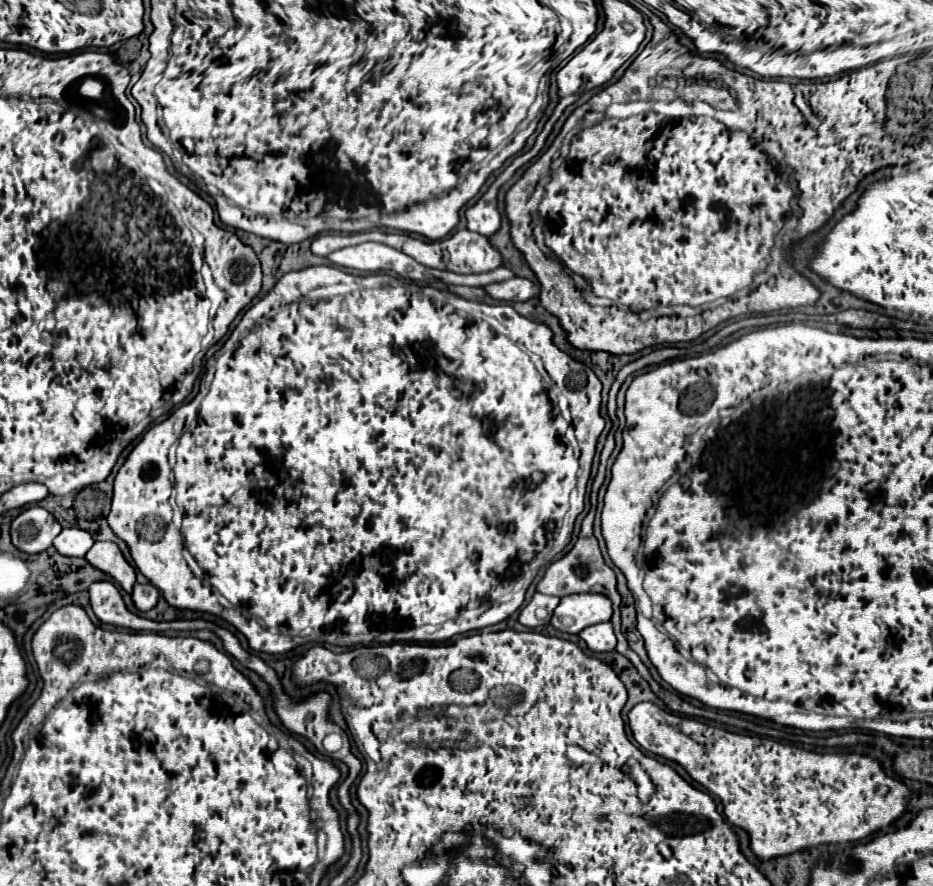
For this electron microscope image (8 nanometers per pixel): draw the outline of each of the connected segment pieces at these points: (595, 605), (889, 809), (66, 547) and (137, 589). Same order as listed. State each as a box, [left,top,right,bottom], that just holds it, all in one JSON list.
[[550,594,612,634],[628,702,910,860],[52,528,94,558],[132,584,160,612]]

